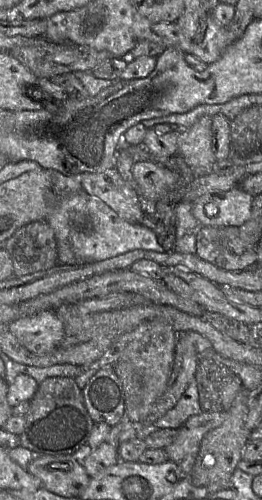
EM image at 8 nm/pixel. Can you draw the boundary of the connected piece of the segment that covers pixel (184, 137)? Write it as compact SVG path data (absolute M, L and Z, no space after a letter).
M211 116L200 118L194 125L181 131L178 152L194 172L194 178L208 175L216 162L212 150Z

